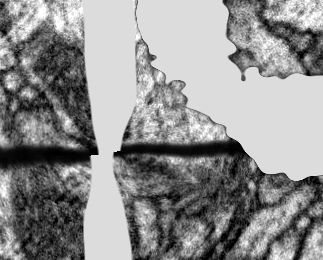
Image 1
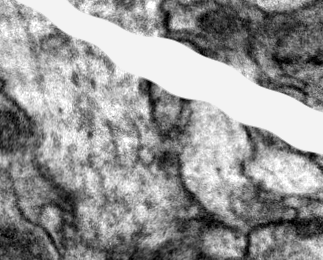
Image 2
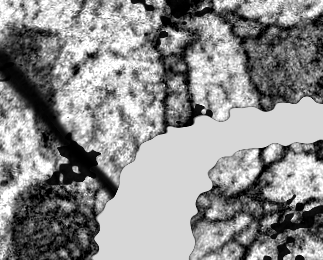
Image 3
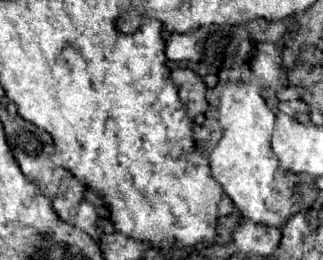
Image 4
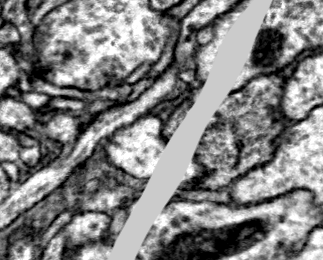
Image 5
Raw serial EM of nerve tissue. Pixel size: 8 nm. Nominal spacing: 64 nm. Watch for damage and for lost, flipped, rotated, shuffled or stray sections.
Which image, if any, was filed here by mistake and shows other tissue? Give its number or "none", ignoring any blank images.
5

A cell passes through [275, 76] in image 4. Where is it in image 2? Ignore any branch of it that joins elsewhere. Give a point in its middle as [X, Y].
[268, 63]

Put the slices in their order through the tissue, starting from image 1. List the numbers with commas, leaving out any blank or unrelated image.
1, 3, 2, 4

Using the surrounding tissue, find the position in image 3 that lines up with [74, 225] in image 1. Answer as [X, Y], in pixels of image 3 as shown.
[74, 221]

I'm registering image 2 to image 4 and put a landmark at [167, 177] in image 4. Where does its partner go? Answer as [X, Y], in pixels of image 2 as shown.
[137, 183]

